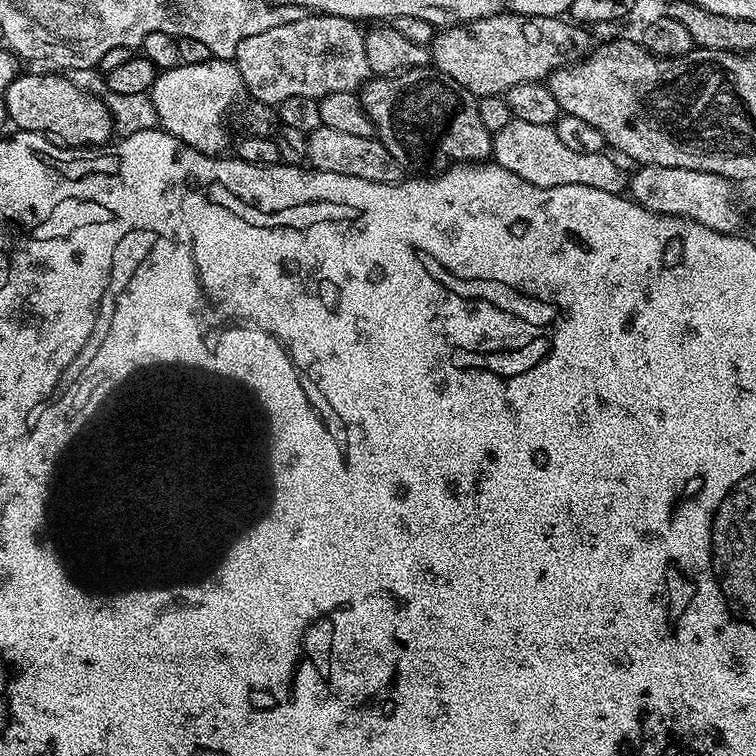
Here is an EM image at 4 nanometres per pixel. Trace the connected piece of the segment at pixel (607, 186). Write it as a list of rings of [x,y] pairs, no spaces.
[[[513,118],[492,139],[492,158],[504,169],[536,186],[584,185],[607,193],[622,194],[628,186],[628,174],[620,170],[607,153],[581,154],[563,145],[553,125],[546,127]]]

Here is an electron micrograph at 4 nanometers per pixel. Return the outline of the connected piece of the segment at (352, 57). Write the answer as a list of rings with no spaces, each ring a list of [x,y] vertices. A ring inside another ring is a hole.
[[[305,14],[298,18],[298,22],[286,22],[286,26],[274,26],[263,34],[254,34],[254,38],[246,38],[238,46],[234,63],[240,71],[247,95],[275,106],[286,102],[286,98],[319,100],[321,96],[339,92],[356,92],[370,76],[361,25],[355,20],[323,14]]]

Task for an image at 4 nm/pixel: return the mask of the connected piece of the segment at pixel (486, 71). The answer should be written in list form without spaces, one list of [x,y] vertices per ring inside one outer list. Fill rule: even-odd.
[[[501,10],[498,15],[490,18],[437,31],[430,45],[430,60],[437,72],[454,78],[454,82],[478,98],[499,96],[507,94],[510,86],[518,86],[518,82],[543,81],[556,69],[587,56],[594,47],[594,41],[588,32],[591,31],[587,27],[577,26],[559,16],[517,16],[511,10]]]

